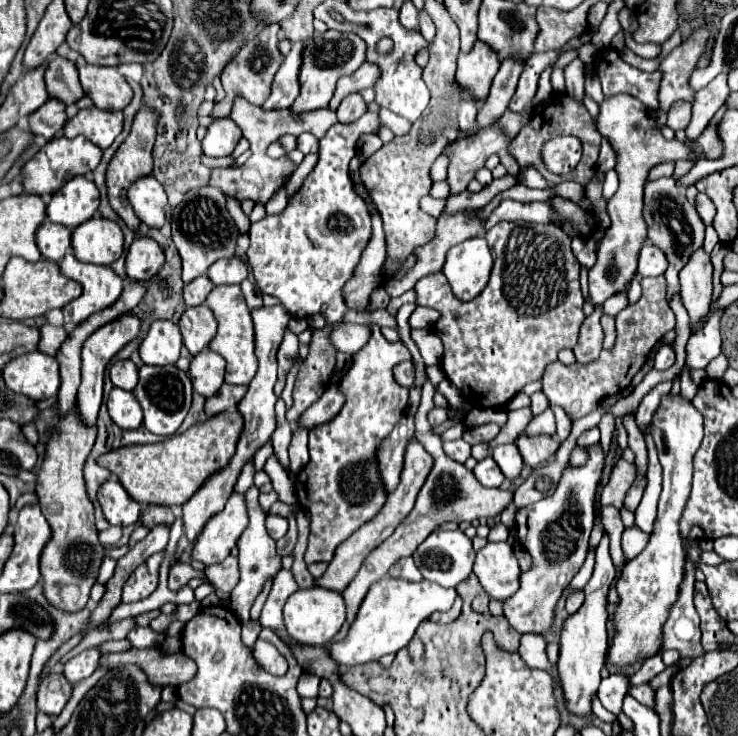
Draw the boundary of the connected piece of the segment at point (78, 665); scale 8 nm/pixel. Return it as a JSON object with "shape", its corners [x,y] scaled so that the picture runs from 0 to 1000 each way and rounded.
{"shape":[[[125,879],[125,882],[117,882],[117,885],[111,885],[108,890],[92,895],[89,904],[87,904],[87,917],[89,917],[89,923],[92,923],[98,931],[103,931],[106,925],[122,920],[122,917],[130,912],[130,906],[133,906],[136,890],[138,890],[136,882],[133,882],[133,879]]]}

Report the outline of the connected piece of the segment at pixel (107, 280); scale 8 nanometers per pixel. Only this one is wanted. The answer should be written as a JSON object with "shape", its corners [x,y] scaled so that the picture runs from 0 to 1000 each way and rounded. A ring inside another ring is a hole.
{"shape":[[[92,344],[79,360],[89,376],[111,387],[111,401],[84,420],[87,439],[114,439],[125,425],[154,414],[168,393],[168,379],[163,379],[149,363],[108,357],[98,344]]]}

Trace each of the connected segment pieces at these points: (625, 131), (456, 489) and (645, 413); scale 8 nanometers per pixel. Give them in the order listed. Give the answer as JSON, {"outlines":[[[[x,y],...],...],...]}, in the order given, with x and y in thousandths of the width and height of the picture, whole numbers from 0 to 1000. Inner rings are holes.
{"outlines":[[[[848,126],[835,132],[818,132],[813,140],[813,154],[808,159],[808,175],[810,181],[827,194],[827,200],[835,208],[835,235],[837,235],[837,260],[824,273],[821,284],[829,298],[829,306],[824,308],[821,319],[816,322],[816,330],[810,336],[810,357],[799,365],[799,409],[805,414],[816,414],[824,404],[851,395],[854,382],[859,379],[864,368],[864,344],[875,327],[875,300],[870,295],[870,254],[878,243],[878,235],[883,227],[908,221],[908,219],[938,219],[943,221],[949,213],[973,216],[976,202],[976,183],[973,183],[973,167],[962,167],[951,183],[943,192],[919,192],[900,189],[897,181],[889,175],[889,159],[892,154],[886,148],[878,148],[873,140],[867,140],[862,132],[851,132]]],[[[580,518],[575,526],[572,526],[570,543],[561,565],[562,573],[562,595],[580,610],[580,615],[588,621],[588,635],[575,656],[575,662],[569,664],[566,670],[566,678],[564,678],[564,686],[561,692],[556,694],[556,700],[537,716],[537,721],[518,738],[512,740],[491,765],[488,776],[482,779],[482,784],[474,789],[474,795],[466,800],[466,817],[469,817],[469,833],[472,833],[472,846],[480,844],[482,833],[485,833],[485,825],[491,819],[491,814],[496,811],[499,806],[499,798],[518,787],[526,773],[545,757],[556,757],[561,751],[561,746],[569,740],[569,735],[575,735],[588,719],[593,719],[602,708],[618,708],[618,711],[626,711],[626,708],[642,708],[642,705],[653,705],[653,702],[675,702],[691,683],[694,683],[694,675],[696,670],[694,667],[683,667],[683,664],[661,664],[661,662],[653,662],[642,643],[634,640],[629,632],[612,626],[610,621],[602,618],[602,610],[599,610],[599,599],[593,591],[585,588],[585,580],[579,571],[579,563],[588,548],[585,548],[585,537],[588,537],[588,526],[585,520]]],[[[908,515],[908,518],[900,518],[900,520],[889,523],[889,526],[886,526],[886,529],[883,529],[873,542],[870,542],[870,548],[867,548],[864,558],[862,558],[862,575],[864,575],[864,580],[867,580],[870,586],[873,586],[875,575],[886,567],[886,561],[889,561],[892,550],[894,550],[894,545],[897,545],[897,539],[908,534],[911,520],[913,520],[913,515]]]]}

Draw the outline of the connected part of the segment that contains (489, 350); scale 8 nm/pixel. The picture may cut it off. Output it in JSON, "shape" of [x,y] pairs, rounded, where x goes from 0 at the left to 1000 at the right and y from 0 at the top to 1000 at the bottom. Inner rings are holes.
{"shape":[[[680,300],[659,317],[659,327],[667,338],[669,363],[659,393],[650,404],[626,412],[615,404],[604,376],[599,371],[569,379],[561,390],[564,414],[585,417],[596,423],[596,433],[585,442],[585,450],[599,461],[599,504],[607,518],[621,526],[631,548],[640,553],[667,553],[688,548],[713,520],[734,512],[740,496],[753,490],[759,474],[775,474],[783,461],[789,436],[794,433],[786,398],[786,357],[772,338],[772,322],[756,306],[729,306],[713,300]]]}

